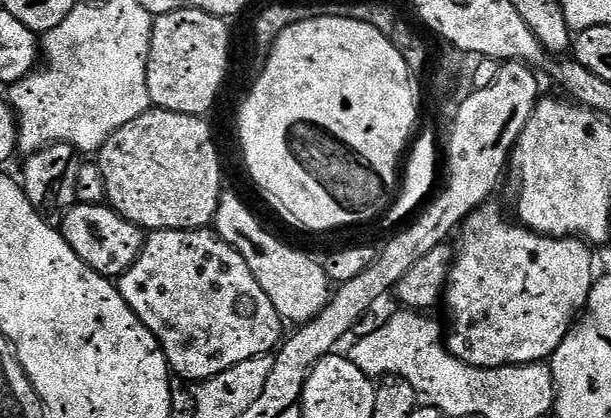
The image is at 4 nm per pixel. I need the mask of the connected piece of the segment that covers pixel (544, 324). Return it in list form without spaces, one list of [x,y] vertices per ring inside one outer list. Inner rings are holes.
[[[492,200],[478,207],[464,221],[458,234],[460,247],[458,245],[455,247],[452,269],[448,272],[448,285],[446,287],[446,303],[448,302],[449,308],[452,309],[452,331],[449,334],[447,331],[446,345],[451,354],[458,356],[460,360],[471,366],[481,366],[482,368],[521,366],[527,362],[544,362],[551,359],[554,351],[562,344],[562,340],[577,321],[578,315],[587,307],[588,297],[592,291],[594,281],[594,273],[592,274],[593,247],[589,243],[578,238],[549,238],[546,234],[535,234],[533,230],[528,229],[523,224],[512,222],[508,222],[503,208],[496,203],[496,200]]]

